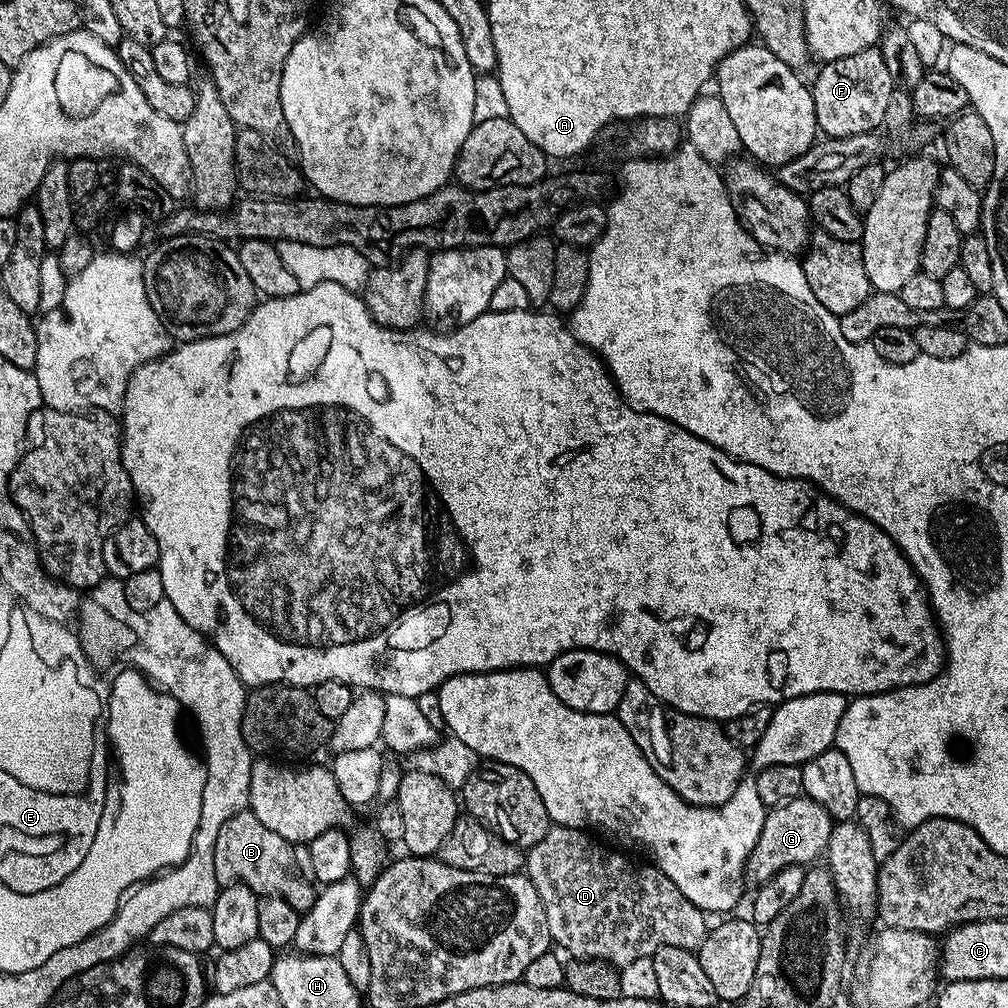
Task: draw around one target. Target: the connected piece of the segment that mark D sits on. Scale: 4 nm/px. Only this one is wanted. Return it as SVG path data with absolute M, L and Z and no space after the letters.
M558 824L549 826L542 842L538 842L532 848L527 849L526 875L531 880L534 890L538 890L538 898L542 898L542 910L546 910L546 926L552 935L552 944L557 949L565 948L569 952L567 954L569 957L577 960L603 960L605 964L610 964L617 970L626 967L630 962L638 962L638 958L652 957L662 946L678 946L687 952L696 952L710 931L709 917L706 913L698 906L694 906L694 902L690 902L690 898L686 898L686 894L682 894L682 890L678 890L678 886L674 886L674 882L670 882L670 878L659 868L651 863L648 863L649 865L635 864L634 861L627 860L622 853L611 852L610 849L595 844L591 838L593 839L587 831L579 828L567 828Z

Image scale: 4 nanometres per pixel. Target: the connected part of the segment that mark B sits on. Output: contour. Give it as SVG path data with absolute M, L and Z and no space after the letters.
M244 809L218 830L214 846L214 874L217 885L227 886L242 883L257 897L281 896L290 906L300 908L314 888L305 877L300 875L292 862L292 849L288 841L267 829L251 809Z

